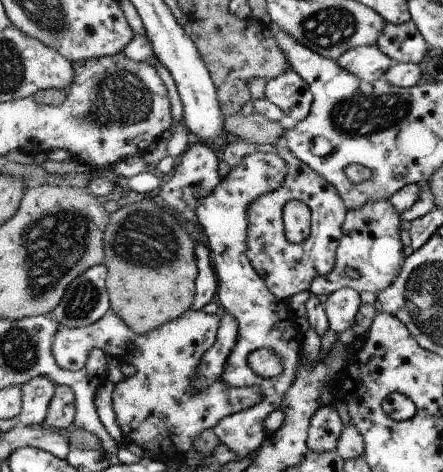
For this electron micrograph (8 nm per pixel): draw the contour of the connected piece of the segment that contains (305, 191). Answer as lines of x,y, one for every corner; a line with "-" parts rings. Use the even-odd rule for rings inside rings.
238,139
224,146
222,156
230,166
236,167
256,151
272,152
282,157
287,161
287,175
278,190
262,195
251,204
250,228
246,232
246,255
267,287
280,300
287,302
294,295
309,291
316,278
334,270
335,255
338,254
339,240
343,236
343,224
348,214
347,205
336,187
320,176
311,165
301,161
286,144
257,145
-
292,199
305,202
311,210
312,230
308,238
298,244
287,239
286,230
283,228
283,211

